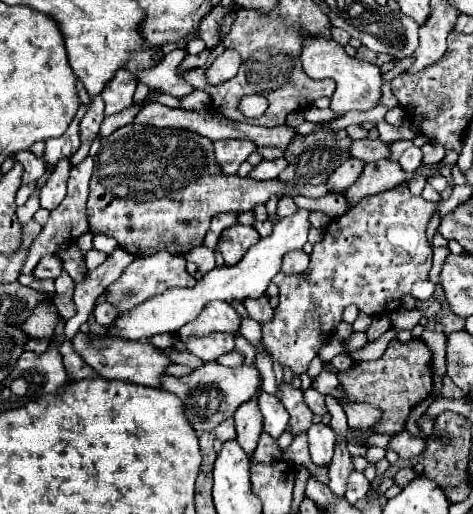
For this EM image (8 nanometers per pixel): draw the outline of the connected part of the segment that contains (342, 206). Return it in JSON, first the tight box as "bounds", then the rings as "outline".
{"bounds":[293,193,352,219],"outline":[[[329,193],[318,199],[298,195],[293,200],[298,208],[305,208],[310,211],[322,211],[330,219],[334,219],[334,215],[340,217],[340,215],[344,215],[344,213],[348,213],[352,209],[352,205],[348,205],[348,201],[346,201],[344,195],[334,193]]]}

